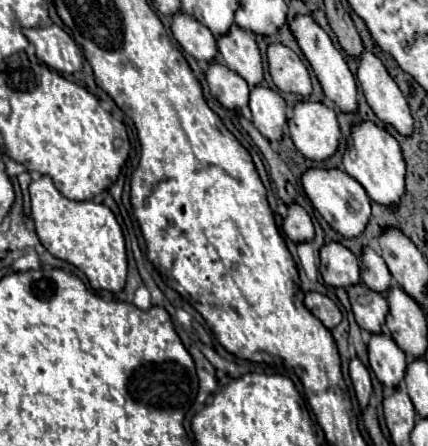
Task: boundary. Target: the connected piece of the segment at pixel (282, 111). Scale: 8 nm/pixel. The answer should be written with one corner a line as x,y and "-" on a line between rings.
268,85
250,89
252,123
266,139
280,139
286,127
286,103

